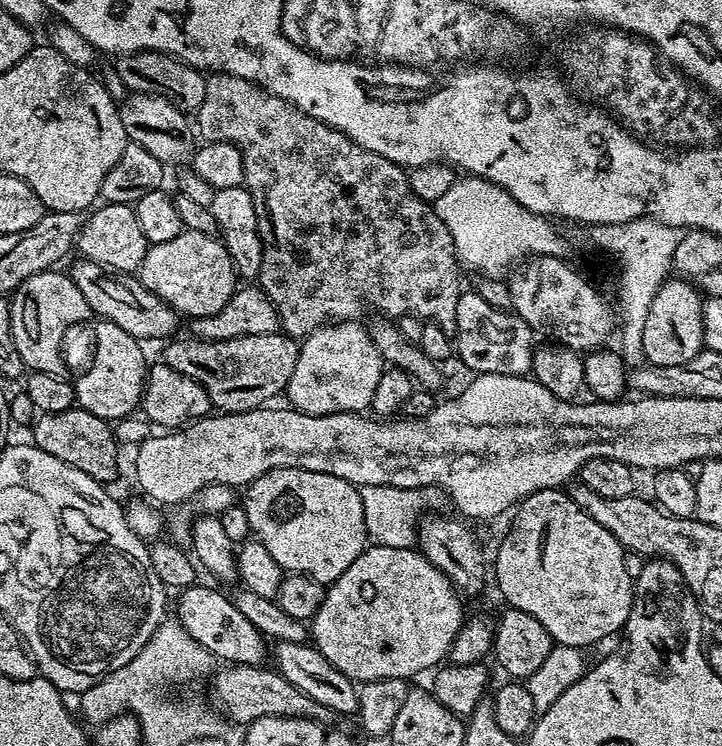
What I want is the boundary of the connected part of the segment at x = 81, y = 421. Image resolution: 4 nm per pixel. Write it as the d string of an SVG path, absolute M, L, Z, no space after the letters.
M73 406L58 414L41 413L32 424L32 442L37 448L51 454L59 461L82 470L103 484L111 484L118 476L118 451L120 446L111 425L84 408Z

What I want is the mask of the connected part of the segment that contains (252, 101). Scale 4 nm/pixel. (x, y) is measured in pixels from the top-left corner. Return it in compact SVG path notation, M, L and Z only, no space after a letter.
M214 72L208 76L206 98L202 98L202 106L194 113L194 124L199 135L200 132L204 135L205 141L227 140L239 147L244 167L243 187L248 189L250 198L254 198L254 210L258 214L258 230L262 242L262 266L258 284L270 298L278 314L283 335L303 338L326 324L359 321L361 319L359 316L363 314L367 304L372 308L377 308L380 311L377 313L384 318L416 316L423 322L433 320L442 331L448 334L455 333L458 298L462 291L462 285L460 285L462 265L456 254L454 238L450 238L450 230L446 230L446 222L438 218L435 207L420 198L418 194L414 194L408 181L409 173L405 169L382 158L382 154L374 154L374 150L366 150L358 146L358 142L354 142L338 129L324 124L318 118L312 118L310 114L298 110L298 106L270 94L260 85L246 78L238 78L229 72Z

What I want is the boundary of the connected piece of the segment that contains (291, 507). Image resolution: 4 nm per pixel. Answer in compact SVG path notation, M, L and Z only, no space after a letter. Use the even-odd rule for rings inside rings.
M279 468L262 474L262 478L247 485L245 492L248 493L244 496L244 516L252 527L251 535L270 550L270 558L274 558L285 573L297 572L327 586L344 573L354 558L364 553L369 543L366 518L362 518L360 488L348 480L334 478L334 474Z

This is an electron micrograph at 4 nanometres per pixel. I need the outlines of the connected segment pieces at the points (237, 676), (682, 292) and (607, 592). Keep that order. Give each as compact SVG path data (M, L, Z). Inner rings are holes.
M229 664L221 667L221 672L215 673L216 692L220 695L220 704L224 707L223 715L229 721L247 726L253 720L266 718L267 716L281 716L282 718L310 718L322 725L331 725L334 713L322 702L314 702L310 694L302 694L298 686L293 686L282 678L282 674L268 666L257 666L255 664Z
M669 278L654 294L650 312L646 314L646 330L642 330L642 350L647 363L654 366L678 366L690 362L704 348L702 338L702 296L687 280Z
M547 488L530 494L520 501L514 515L516 517L513 518L512 525L508 528L508 533L501 538L500 549L496 552L496 584L500 587L501 594L504 595L505 601L503 603L510 608L526 610L526 614L538 618L538 622L542 622L542 626L546 626L546 634L550 634L550 638L556 644L565 644L566 646L584 650L587 649L587 644L596 644L599 640L604 640L607 636L614 635L615 632L617 635L628 620L634 595L634 576L631 571L628 573L628 564L624 561L626 550L618 542L618 538L614 538L614 534L610 534L610 530L606 530L606 526L594 522L594 518L590 518L590 514L586 514L586 510L579 508L569 498L567 491L560 488Z

